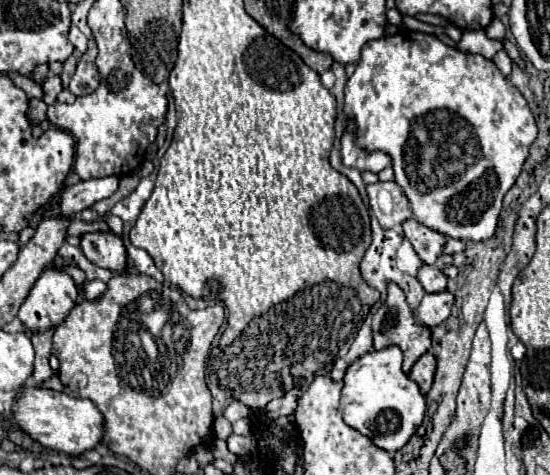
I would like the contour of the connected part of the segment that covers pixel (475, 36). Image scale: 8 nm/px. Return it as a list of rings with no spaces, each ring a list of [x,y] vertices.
[[[466,30],[462,34],[462,40],[458,42],[458,48],[462,52],[470,52],[470,54],[482,54],[484,58],[494,58],[494,54],[498,50],[504,48],[504,44],[500,40],[490,40],[484,30]]]

